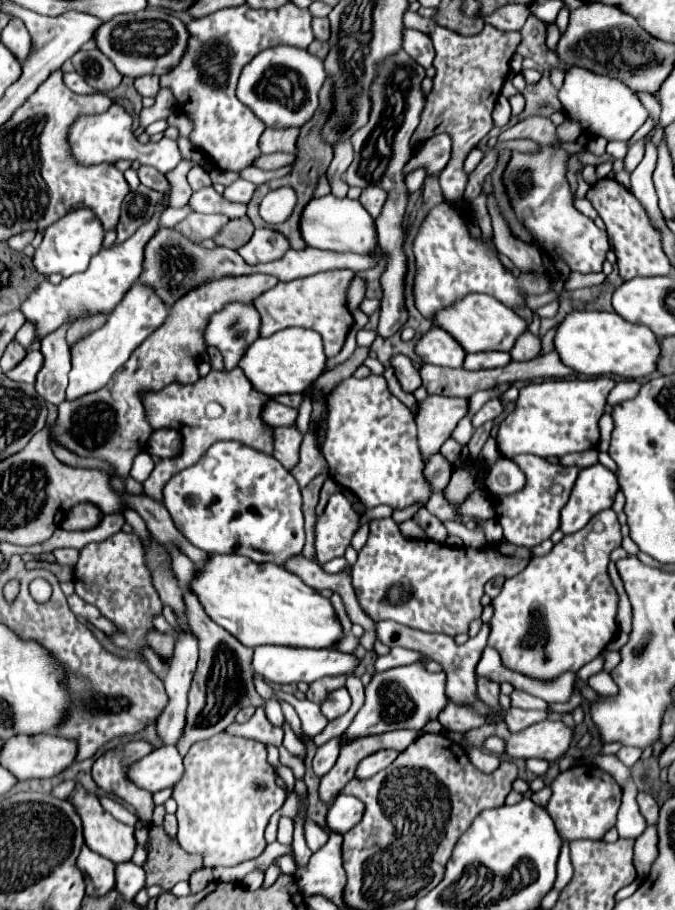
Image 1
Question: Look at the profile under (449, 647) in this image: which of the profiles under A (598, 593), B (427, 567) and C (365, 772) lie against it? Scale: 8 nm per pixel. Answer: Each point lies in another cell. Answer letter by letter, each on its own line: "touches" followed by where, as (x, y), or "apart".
A: touches (488, 634)
B: touches (415, 627)
C: apart

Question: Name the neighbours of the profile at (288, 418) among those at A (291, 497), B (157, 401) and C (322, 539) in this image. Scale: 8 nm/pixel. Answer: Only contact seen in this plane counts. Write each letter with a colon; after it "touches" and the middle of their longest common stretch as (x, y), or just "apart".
A: apart
B: touches (263, 417)
C: apart

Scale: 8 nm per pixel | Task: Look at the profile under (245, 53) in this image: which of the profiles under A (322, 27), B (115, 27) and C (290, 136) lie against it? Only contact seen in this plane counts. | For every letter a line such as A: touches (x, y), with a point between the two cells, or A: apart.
A: touches (311, 28)
B: touches (183, 55)
C: touches (258, 141)

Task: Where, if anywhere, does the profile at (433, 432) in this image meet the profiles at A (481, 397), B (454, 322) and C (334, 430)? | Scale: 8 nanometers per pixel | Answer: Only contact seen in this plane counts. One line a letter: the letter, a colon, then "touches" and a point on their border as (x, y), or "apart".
A: touches (467, 406)
B: apart
C: touches (417, 438)

